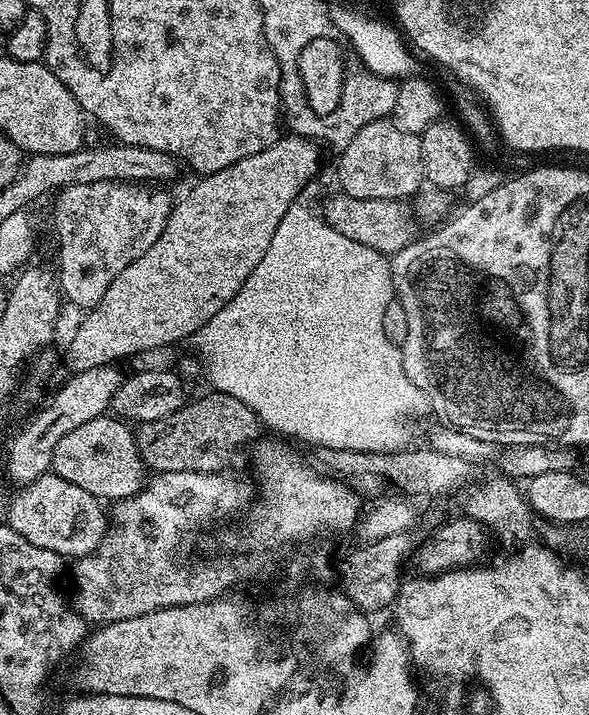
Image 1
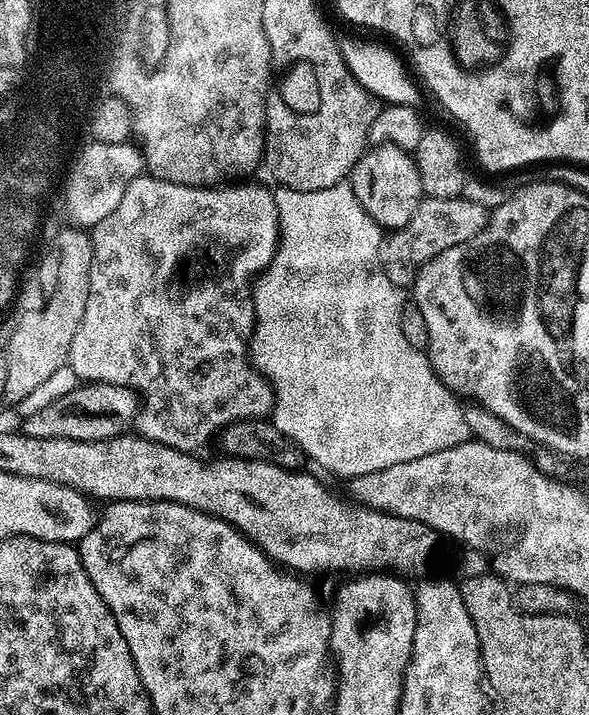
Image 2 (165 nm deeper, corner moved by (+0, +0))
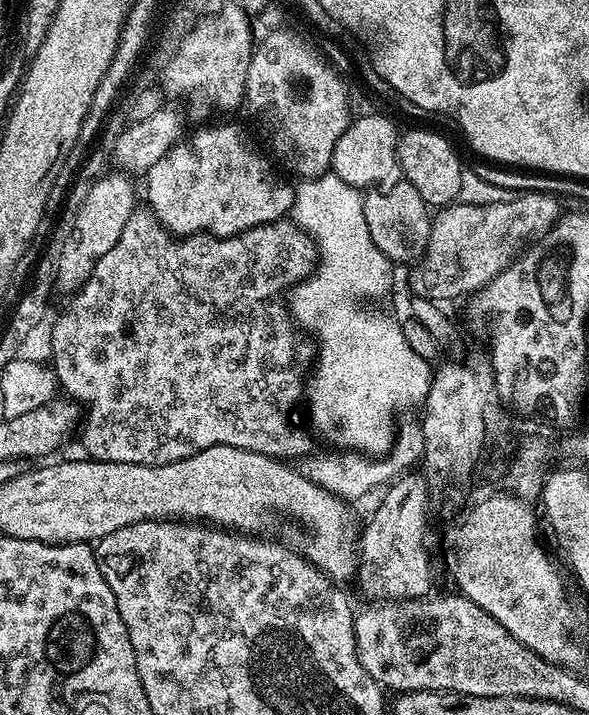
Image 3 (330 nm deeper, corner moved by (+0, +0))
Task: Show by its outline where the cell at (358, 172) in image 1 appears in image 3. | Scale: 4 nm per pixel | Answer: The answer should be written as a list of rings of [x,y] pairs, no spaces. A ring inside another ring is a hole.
[[[401,179],[389,188],[374,188],[363,193],[366,210],[366,226],[370,229],[370,238],[374,238],[374,246],[386,254],[393,265],[408,264],[412,266],[428,251],[428,239],[432,229],[433,217],[428,216],[430,205],[410,186],[410,182]]]

